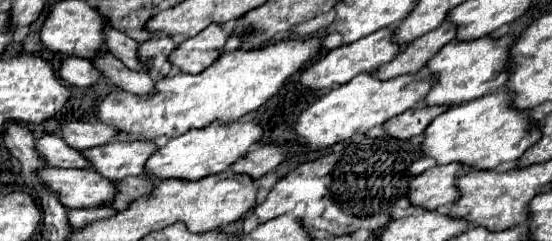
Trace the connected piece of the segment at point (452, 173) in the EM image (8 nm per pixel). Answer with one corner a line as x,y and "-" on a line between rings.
459,164
435,166
415,176
409,184
409,202
423,210
437,210
445,204
453,204
459,198
455,188
457,176
465,172

